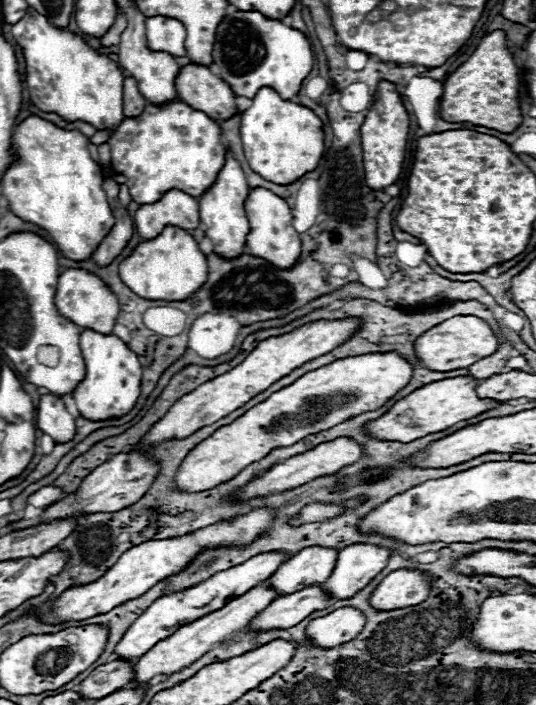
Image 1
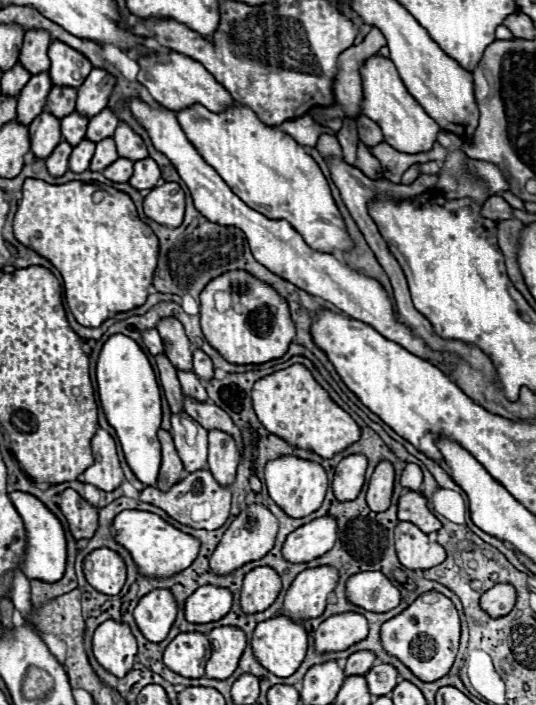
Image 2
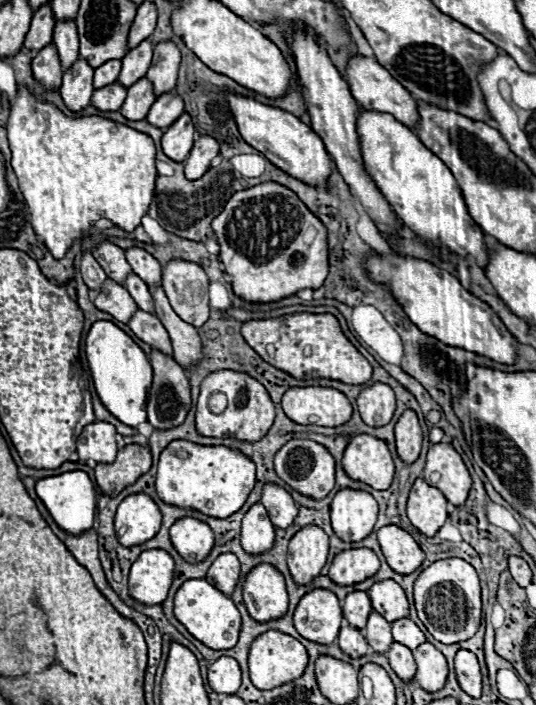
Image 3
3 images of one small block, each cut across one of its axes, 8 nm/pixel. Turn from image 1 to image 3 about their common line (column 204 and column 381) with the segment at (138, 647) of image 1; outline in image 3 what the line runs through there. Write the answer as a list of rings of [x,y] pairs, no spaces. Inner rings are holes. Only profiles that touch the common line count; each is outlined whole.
[[[380,580],[372,584],[368,596],[372,600],[372,608],[380,612],[388,622],[408,616],[406,594],[394,580]]]

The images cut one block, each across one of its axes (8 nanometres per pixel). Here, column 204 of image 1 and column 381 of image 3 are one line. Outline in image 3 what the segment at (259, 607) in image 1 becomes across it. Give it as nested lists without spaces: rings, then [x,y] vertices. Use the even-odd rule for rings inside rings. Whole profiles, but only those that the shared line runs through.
[[[374,610],[370,612],[368,624],[362,628],[362,632],[364,632],[364,636],[366,636],[366,640],[368,640],[368,644],[374,652],[384,652],[386,654],[390,644],[394,642],[392,634],[390,634],[390,622],[384,620],[384,616],[380,616]]]

